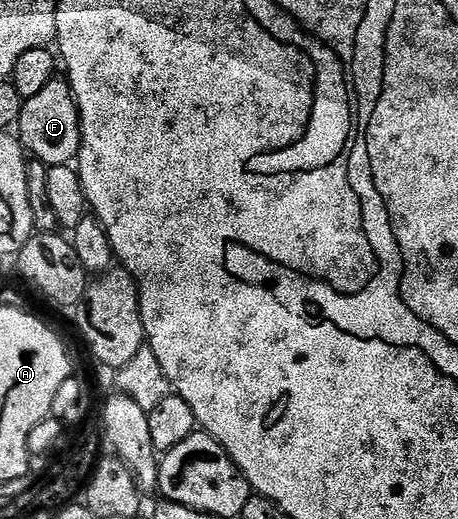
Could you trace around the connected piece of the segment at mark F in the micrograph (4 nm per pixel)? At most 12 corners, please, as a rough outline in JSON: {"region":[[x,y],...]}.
{"region":[[66,79],[26,98],[17,136],[44,165],[79,156],[79,108]]}

